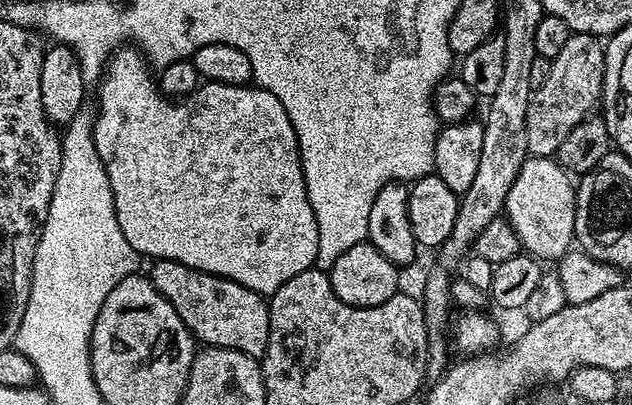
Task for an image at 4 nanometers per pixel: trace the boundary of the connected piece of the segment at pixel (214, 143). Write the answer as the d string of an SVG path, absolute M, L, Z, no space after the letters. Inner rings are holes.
M120 48L111 56L107 68L103 72L99 89L99 115L93 118L91 131L97 156L101 156L101 164L109 176L109 184L115 201L117 224L129 240L129 244L140 256L151 257L151 260L173 260L185 264L194 270L206 274L216 274L219 278L231 278L237 284L249 288L253 292L270 296L281 288L293 276L301 276L301 272L315 266L317 256L317 220L313 216L313 208L309 204L309 196L305 188L303 165L299 155L299 141L293 132L293 124L281 108L281 100L273 96L273 92L262 90L257 85L234 86L220 82L204 81L198 89L182 100L172 100L159 89L156 79L147 75L149 63L142 53L135 48Z

